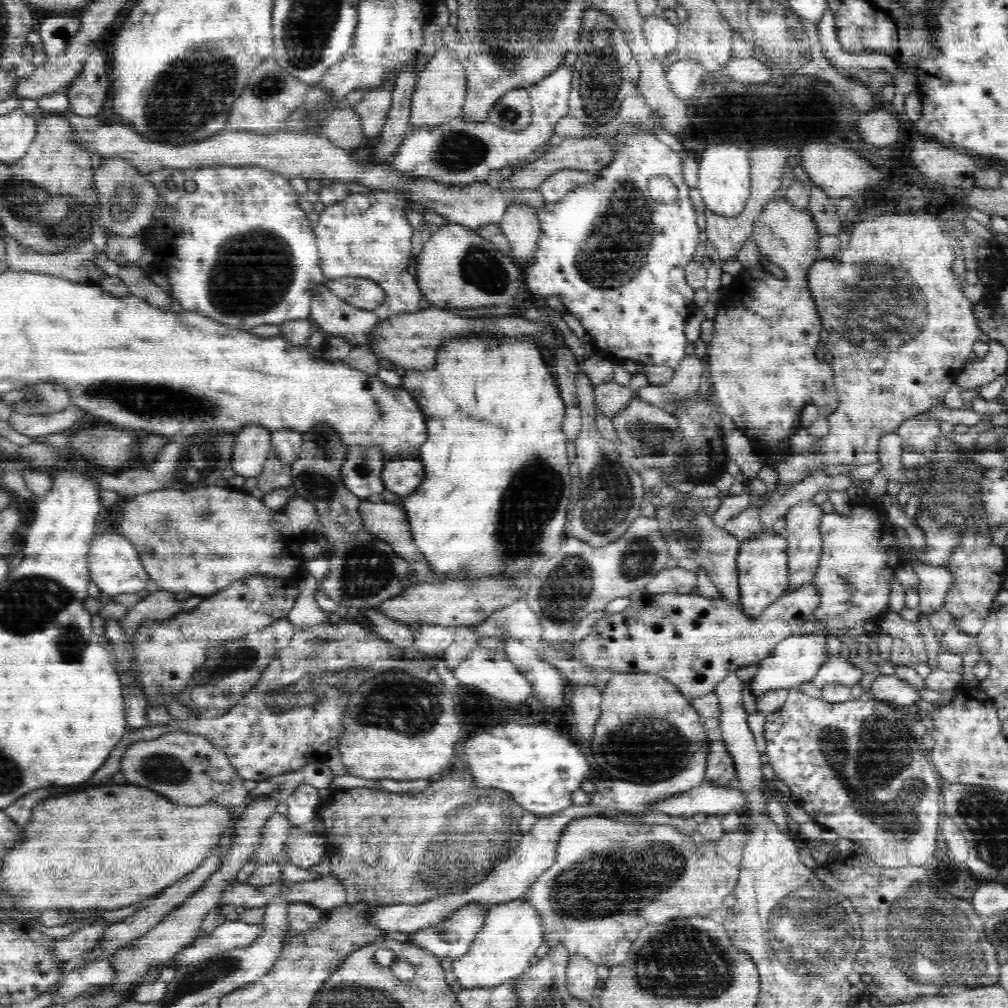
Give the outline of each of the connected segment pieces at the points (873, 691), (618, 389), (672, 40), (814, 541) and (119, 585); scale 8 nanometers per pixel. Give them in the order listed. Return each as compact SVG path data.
M878 675L872 687L865 691L865 696L878 701L886 700L892 705L902 705L904 708L922 700L914 686L895 675Z
M613 380L594 387L595 410L600 410L606 416L622 412L625 406L635 398L634 392L627 386L622 386Z
M660 13L644 18L642 32L657 60L668 56L678 44L677 25L668 22Z
M812 499L803 500L790 507L783 518L787 530L788 591L813 582L822 554L822 533L819 531L822 512L824 510L819 504L814 503Z
M100 534L90 542L87 556L91 581L104 595L114 597L119 593L138 592L145 588L148 574L140 562L135 546L122 534Z

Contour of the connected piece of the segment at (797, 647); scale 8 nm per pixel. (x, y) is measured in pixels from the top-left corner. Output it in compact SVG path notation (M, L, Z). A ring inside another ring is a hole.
M800 633L792 634L792 636L778 642L774 651L768 657L763 658L758 673L747 685L756 699L769 691L797 688L801 684L814 680L826 663L827 658L826 638L824 636L818 636L818 634L808 634L808 636L802 636Z

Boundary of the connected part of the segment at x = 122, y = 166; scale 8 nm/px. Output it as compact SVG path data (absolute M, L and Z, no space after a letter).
M122 158L106 159L95 171L94 181L99 196L100 220L108 230L120 236L138 236L140 230L149 226L159 199L142 172L135 171Z

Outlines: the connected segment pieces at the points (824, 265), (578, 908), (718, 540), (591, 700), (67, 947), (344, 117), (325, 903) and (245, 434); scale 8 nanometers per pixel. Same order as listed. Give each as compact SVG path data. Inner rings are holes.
M938 213L920 214L884 214L874 215L873 217L865 217L864 220L854 221L854 230L852 230L850 243L846 248L841 249L834 257L817 261L810 268L808 274L808 285L812 292L813 299L817 302L818 313L821 316L822 325L829 331L828 340L822 344L823 348L832 354L834 384L836 392L838 392L839 405L832 415L827 417L829 420L830 430L826 436L820 437L819 441L813 446L814 452L808 456L793 455L786 463L777 466L778 481L777 486L787 484L791 489L796 484L804 482L806 478L814 476L820 466L840 466L842 465L864 465L878 463L880 456L878 454L879 437L882 432L897 432L898 426L907 418L913 417L918 413L924 413L930 410L932 406L936 406L943 402L944 395L948 392L948 388L954 384L956 376L960 374L960 370L972 362L978 362L976 354L972 351L974 344L979 339L983 339L983 334L975 324L974 304L964 296L962 291L962 282L968 277L966 273L956 275L952 271L952 264L958 259L958 254L952 251L949 238L946 232L943 232L942 220Z
M740 810L742 826L740 830L734 832L724 832L722 837L715 840L705 841L705 845L689 839L682 834L682 828L675 828L674 824L662 825L662 820L614 820L605 816L595 816L578 819L569 824L566 832L560 836L557 844L557 856L552 866L548 867L530 886L526 894L530 903L538 909L542 919L544 919L544 931L546 939L544 944L551 947L556 943L564 943L568 949L569 958L581 956L593 962L596 966L608 966L622 964L626 960L630 948L638 939L639 932L648 924L662 924L666 920L684 916L709 916L709 913L722 907L725 896L733 894L734 887L737 886L738 875L741 870L742 849L748 834L748 812Z
M696 497L676 499L674 502L656 507L653 516L657 517L657 525L664 535L668 537L669 551L675 558L675 561L667 564L667 568L675 566L680 558L692 558L711 578L711 581L720 591L721 598L738 605L741 595L737 571L740 541L725 528L720 528L714 524L712 515L705 514L702 501Z
M572 685L570 690L574 721L578 727L580 740L591 740L601 713L602 696L598 686Z
M103 921L92 925L86 925L82 930L69 936L58 938L56 942L56 961L65 963L82 953L92 950L99 942L102 942L106 930L112 923L106 925Z
M336 108L324 122L320 134L324 135L336 144L338 148L346 150L365 144L365 136L362 132L360 117L354 109Z
M329 874L292 886L289 896L294 903L306 903L323 910L344 905L346 893L344 885Z
M248 424L235 435L230 467L245 479L257 478L271 452L271 432L263 426Z

